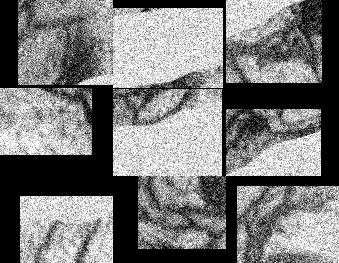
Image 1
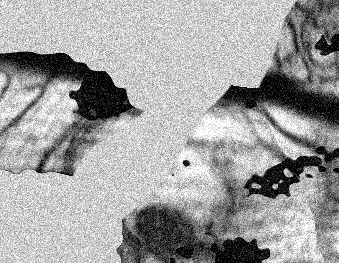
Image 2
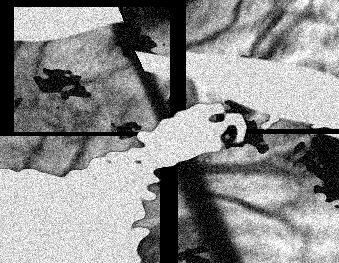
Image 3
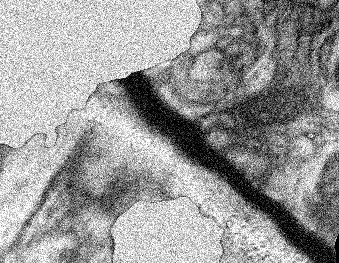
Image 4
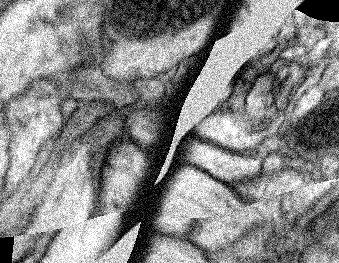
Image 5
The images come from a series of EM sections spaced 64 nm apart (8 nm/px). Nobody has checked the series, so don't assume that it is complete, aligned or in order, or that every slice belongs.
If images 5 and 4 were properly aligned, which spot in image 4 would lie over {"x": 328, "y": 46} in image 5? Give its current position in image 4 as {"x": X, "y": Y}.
{"x": 276, "y": 21}

